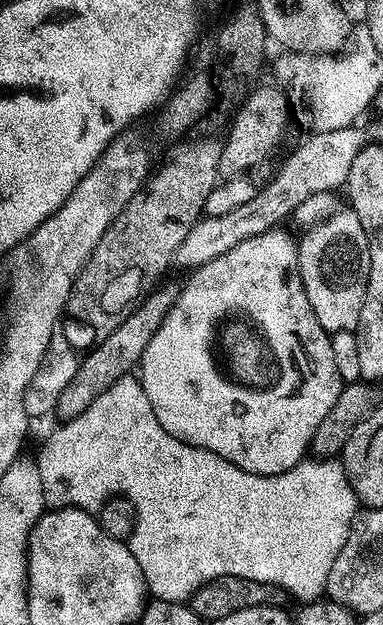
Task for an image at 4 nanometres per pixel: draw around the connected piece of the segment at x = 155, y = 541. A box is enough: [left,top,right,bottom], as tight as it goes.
[38,376,358,604]

